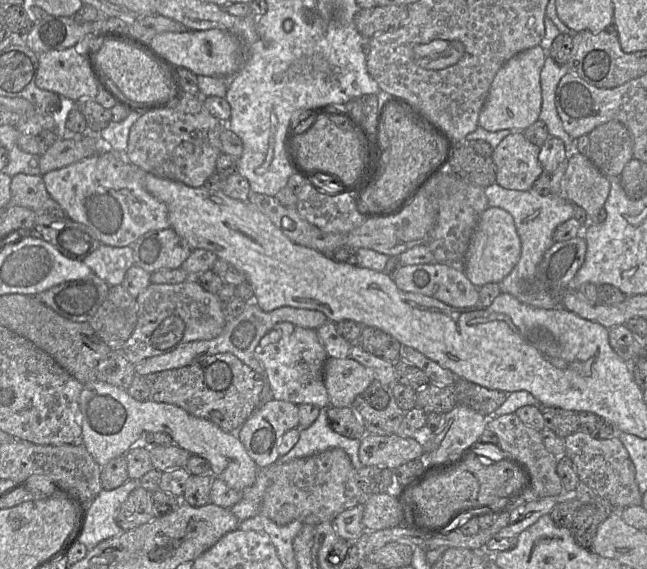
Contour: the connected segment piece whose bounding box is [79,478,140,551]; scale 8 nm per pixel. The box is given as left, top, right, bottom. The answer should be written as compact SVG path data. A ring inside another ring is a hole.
M129 478L118 488L103 489L89 504L84 529L79 539L88 551L100 542L124 532L115 521L115 513L129 493L138 487L139 480Z

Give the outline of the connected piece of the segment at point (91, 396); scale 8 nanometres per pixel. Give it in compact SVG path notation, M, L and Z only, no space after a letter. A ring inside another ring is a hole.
M96 380L83 385L79 410L82 444L101 467L115 457L126 455L133 446L143 442L148 433L165 432L191 455L206 459L213 476L230 488L244 491L256 481L259 468L236 433L225 432L213 422L193 416L177 405L154 400L138 401L127 390Z

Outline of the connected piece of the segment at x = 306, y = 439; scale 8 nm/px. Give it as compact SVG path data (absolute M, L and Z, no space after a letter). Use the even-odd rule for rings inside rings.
M320 408L317 419L311 426L299 430L299 439L293 448L278 458L275 464L283 464L295 459L310 457L323 451L341 448L349 456L357 470L363 465L359 460L360 439L351 439L335 432L328 424L327 408Z

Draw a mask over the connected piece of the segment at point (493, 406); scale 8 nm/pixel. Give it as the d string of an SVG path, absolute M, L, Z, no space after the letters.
M458 379L453 385L457 405L465 406L487 417L494 413L507 399L508 394L491 390L465 379Z

